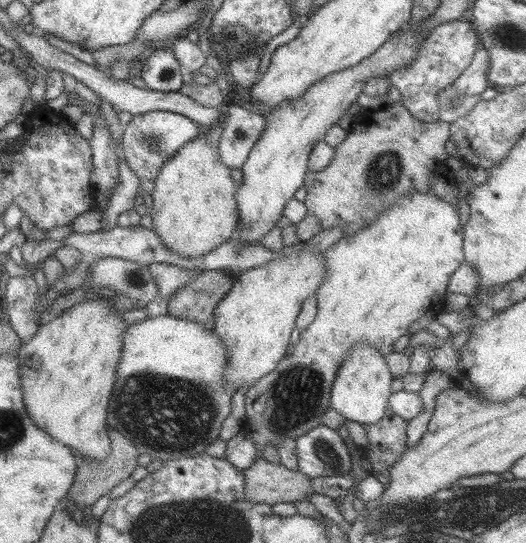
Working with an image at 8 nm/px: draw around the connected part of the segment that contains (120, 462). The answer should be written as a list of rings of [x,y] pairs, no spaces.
[[[108,428],[108,438],[110,443],[109,454],[103,460],[81,460],[77,463],[77,473],[70,491],[65,495],[65,499],[70,498],[81,510],[91,507],[99,497],[109,494],[109,491],[119,482],[129,478],[132,471],[138,466],[136,459],[139,455],[137,448],[125,436],[119,432]]]

